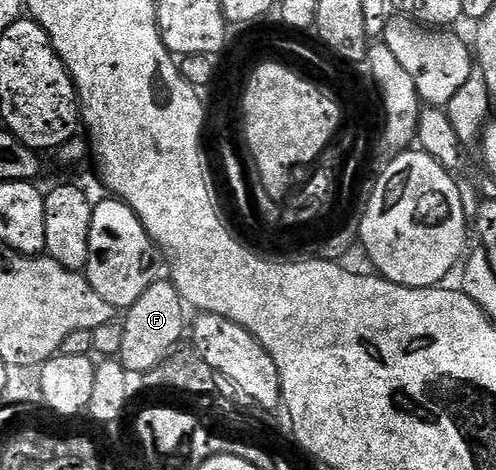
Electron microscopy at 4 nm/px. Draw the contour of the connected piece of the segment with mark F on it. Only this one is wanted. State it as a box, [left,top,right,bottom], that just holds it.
[118,279,185,373]

